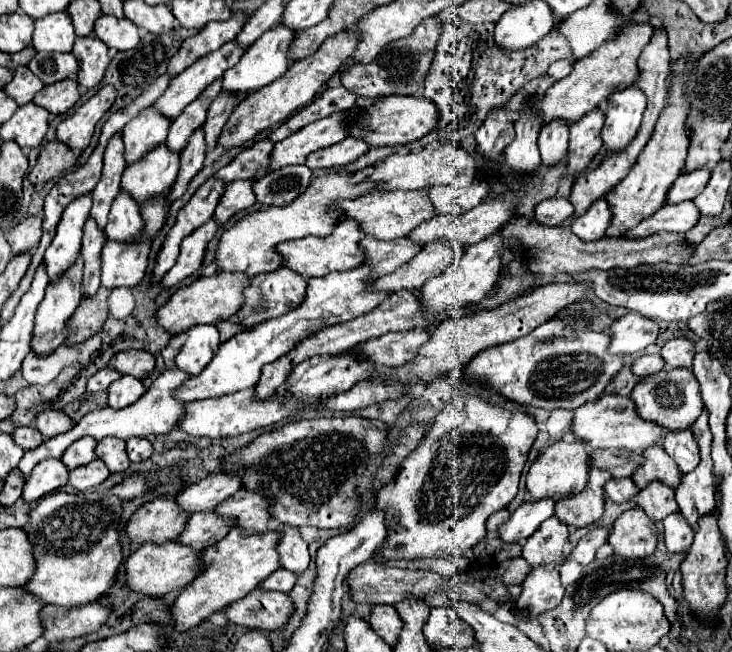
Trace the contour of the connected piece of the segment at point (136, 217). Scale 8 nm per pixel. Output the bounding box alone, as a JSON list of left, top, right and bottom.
[106,193,144,241]

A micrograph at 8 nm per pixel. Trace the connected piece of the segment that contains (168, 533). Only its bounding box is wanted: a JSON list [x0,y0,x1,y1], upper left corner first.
[126,497,188,543]

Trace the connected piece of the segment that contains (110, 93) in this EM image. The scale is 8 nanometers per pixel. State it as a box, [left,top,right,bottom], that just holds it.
[58,85,116,153]

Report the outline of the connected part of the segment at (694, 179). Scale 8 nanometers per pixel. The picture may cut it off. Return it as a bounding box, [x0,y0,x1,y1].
[666,167,710,203]

